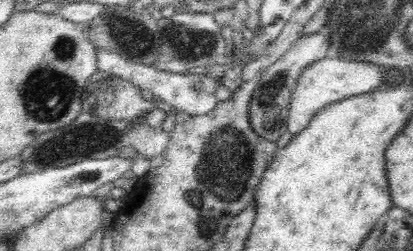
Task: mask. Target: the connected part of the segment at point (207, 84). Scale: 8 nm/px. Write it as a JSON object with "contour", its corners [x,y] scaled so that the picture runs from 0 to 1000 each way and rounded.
{"contour":[[[232,187],[235,279],[252,295],[276,299],[295,315],[315,323],[324,343],[341,359],[363,359],[373,386],[387,390],[387,402],[404,410],[419,426],[424,442],[438,442],[465,458],[504,454],[528,410],[518,363],[528,351],[533,319],[504,311],[489,295],[436,295],[407,291],[380,275],[370,263],[354,263],[312,243],[278,203]]]}

